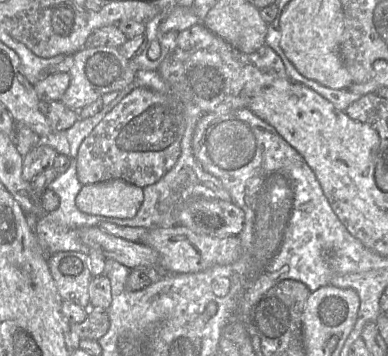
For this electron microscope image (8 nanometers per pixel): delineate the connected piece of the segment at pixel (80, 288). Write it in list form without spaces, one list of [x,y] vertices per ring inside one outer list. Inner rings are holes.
[[[59,252],[48,256],[48,265],[63,301],[70,301],[90,309],[89,285],[93,276],[89,270],[88,252]]]

